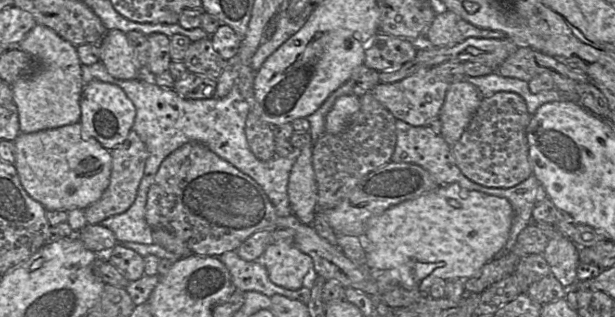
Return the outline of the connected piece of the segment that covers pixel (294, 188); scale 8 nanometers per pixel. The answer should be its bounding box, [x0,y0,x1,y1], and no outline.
[287,144,318,225]

